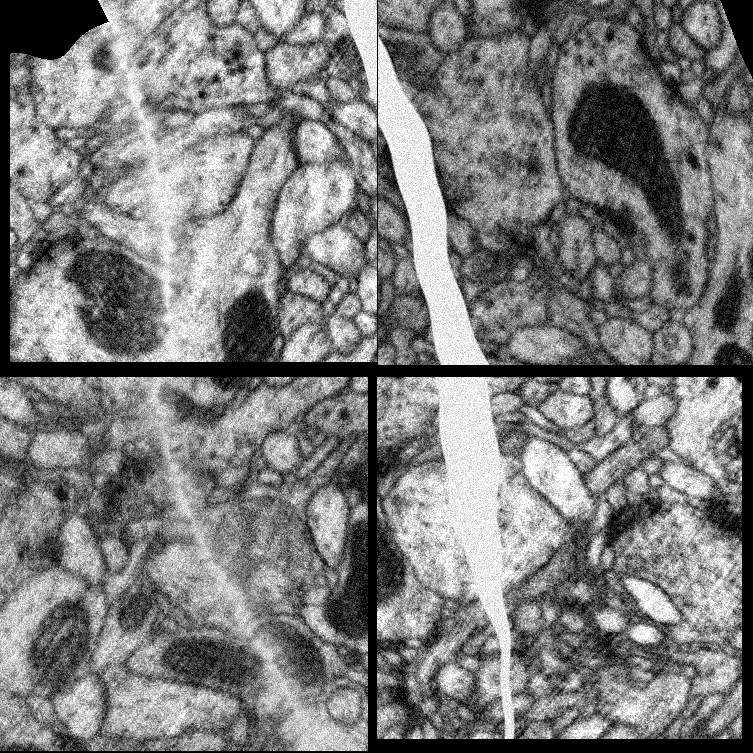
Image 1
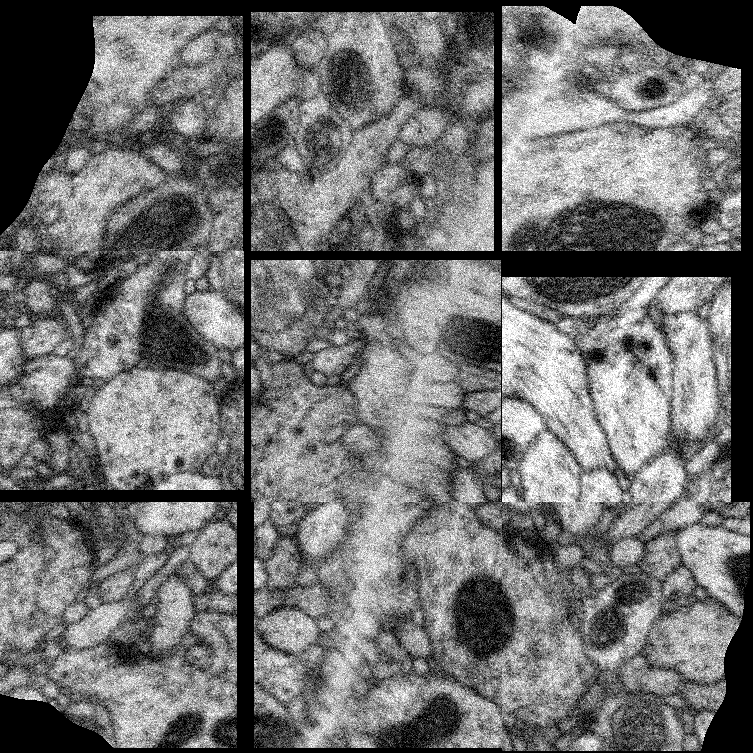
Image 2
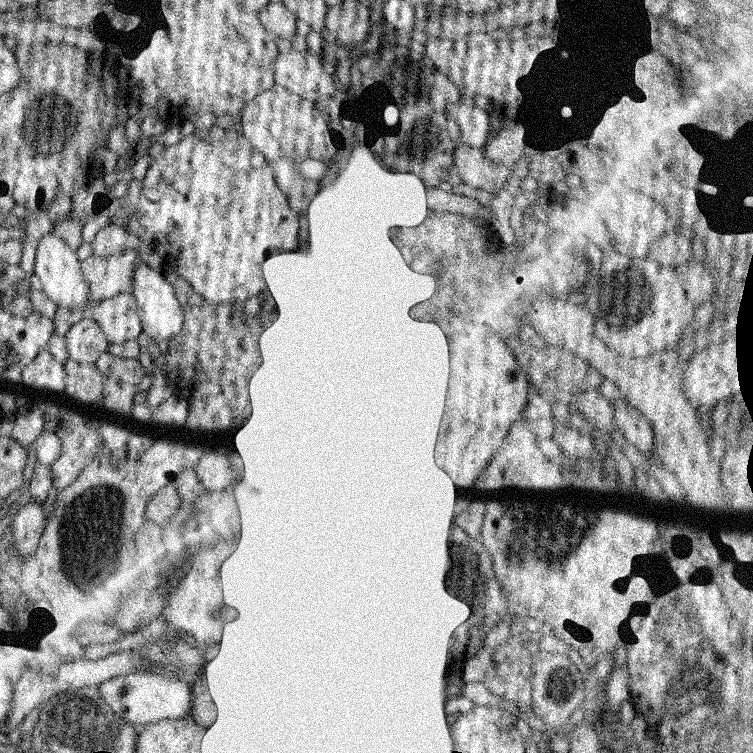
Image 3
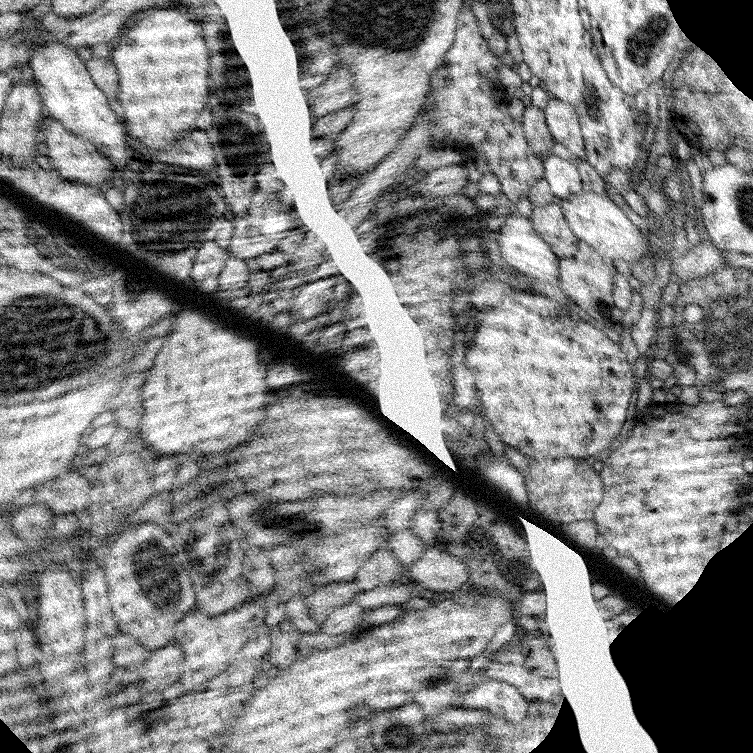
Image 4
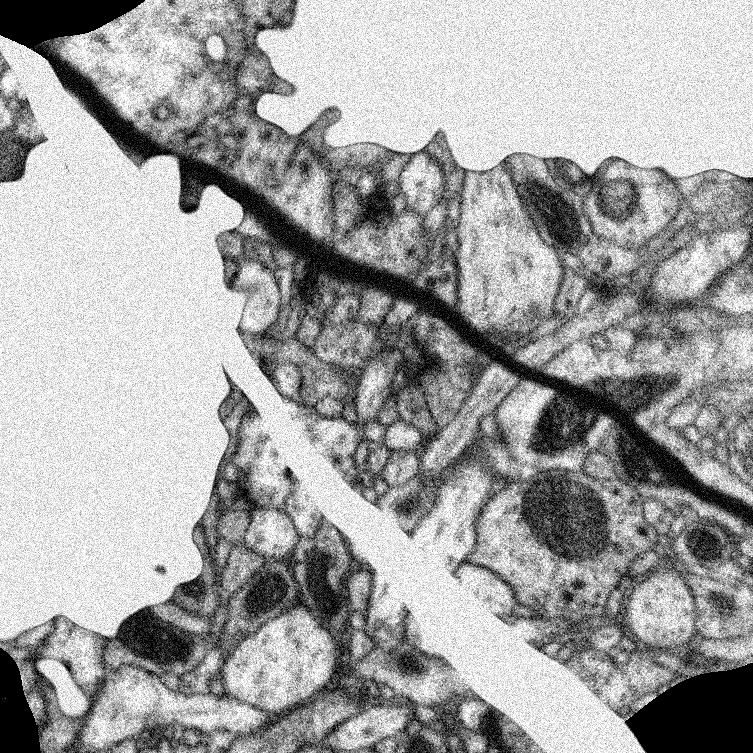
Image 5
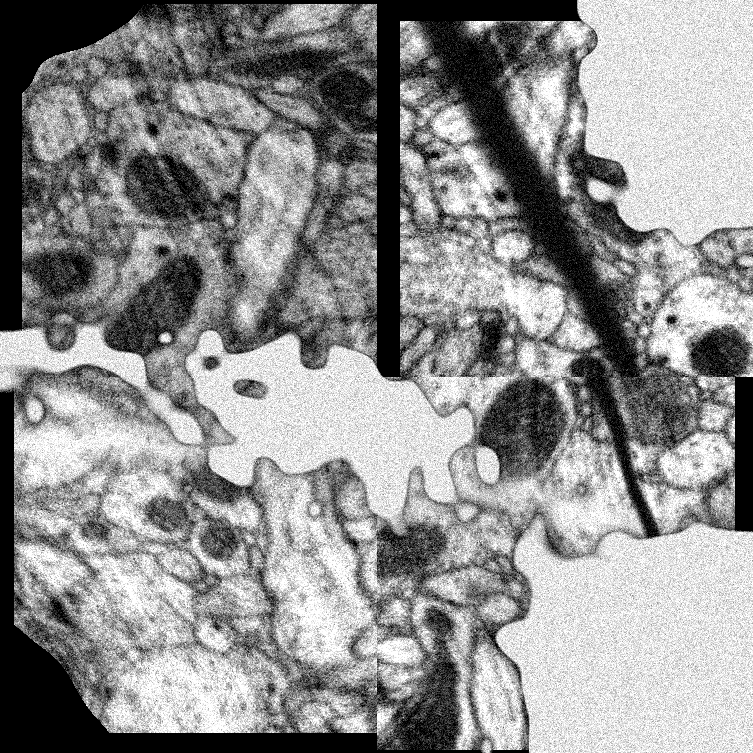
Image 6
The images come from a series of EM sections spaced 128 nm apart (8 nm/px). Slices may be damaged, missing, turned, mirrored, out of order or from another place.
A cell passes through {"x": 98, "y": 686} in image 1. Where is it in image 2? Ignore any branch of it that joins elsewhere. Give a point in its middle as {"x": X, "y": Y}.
{"x": 307, "y": 48}

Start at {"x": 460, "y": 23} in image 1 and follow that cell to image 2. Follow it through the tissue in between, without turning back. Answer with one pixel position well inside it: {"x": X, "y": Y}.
{"x": 636, "y": 676}

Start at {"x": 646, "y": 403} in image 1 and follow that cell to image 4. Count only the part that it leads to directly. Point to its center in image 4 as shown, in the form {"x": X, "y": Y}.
{"x": 589, "y": 284}

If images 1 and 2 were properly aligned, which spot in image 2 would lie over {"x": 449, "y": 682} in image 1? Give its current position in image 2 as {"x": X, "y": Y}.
{"x": 36, "y": 340}

